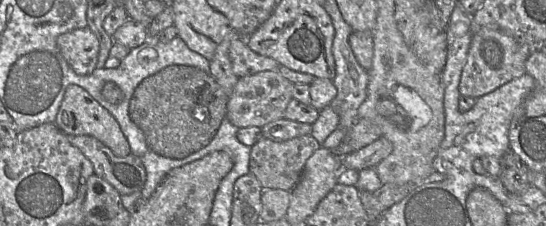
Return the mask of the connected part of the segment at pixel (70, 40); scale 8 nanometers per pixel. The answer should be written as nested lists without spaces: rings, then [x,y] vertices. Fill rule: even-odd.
[[[89,27],[75,29],[57,38],[60,53],[78,75],[90,75],[96,68],[99,42]]]

